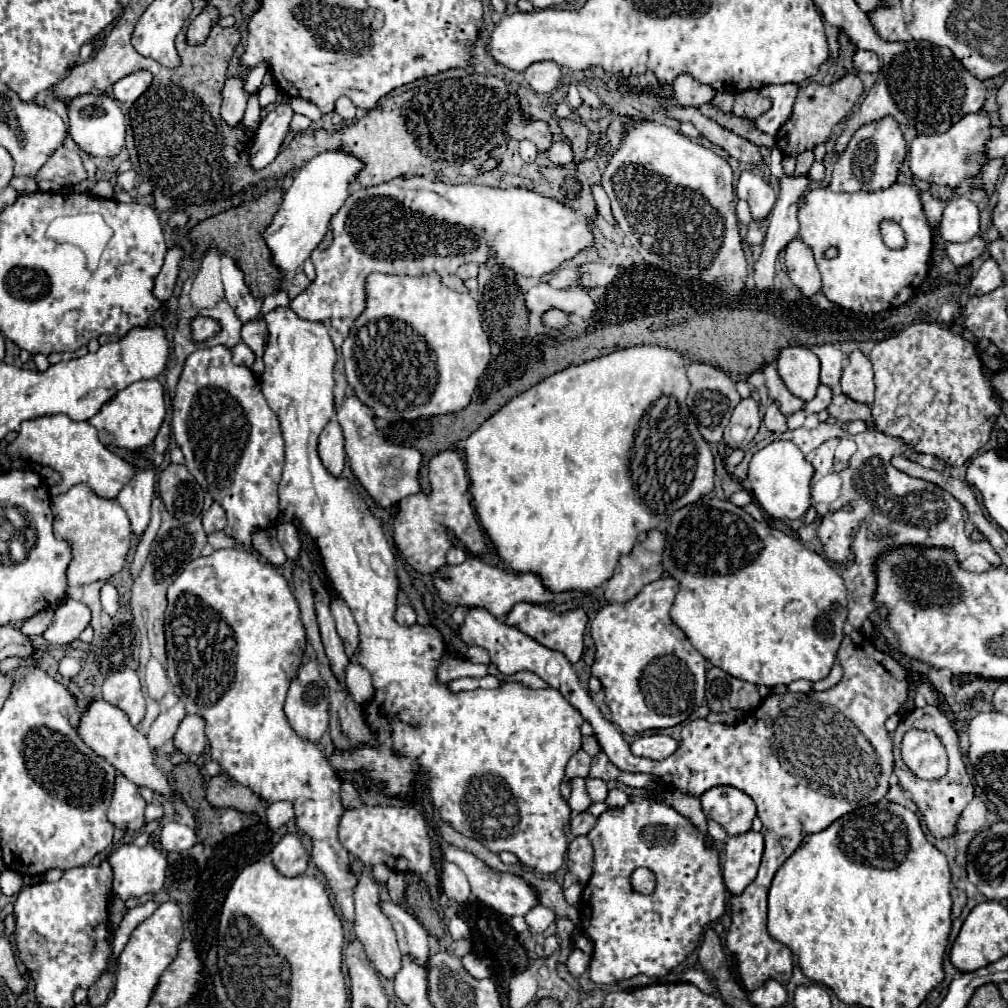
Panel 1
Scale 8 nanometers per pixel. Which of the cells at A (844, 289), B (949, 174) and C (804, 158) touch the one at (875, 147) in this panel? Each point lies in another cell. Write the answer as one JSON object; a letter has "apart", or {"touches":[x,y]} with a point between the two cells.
{"A":{"touches":[860,190]},"B":{"touches":[907,150]},"C":"apart"}

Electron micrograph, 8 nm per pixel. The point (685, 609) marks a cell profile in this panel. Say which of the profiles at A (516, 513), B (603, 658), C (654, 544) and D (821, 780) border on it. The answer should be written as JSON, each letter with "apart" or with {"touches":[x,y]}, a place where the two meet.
{"A":{"touches":[681,508]},"B":{"touches":[678,626]},"C":{"touches":[662,552]},"D":{"touches":[837,649]}}

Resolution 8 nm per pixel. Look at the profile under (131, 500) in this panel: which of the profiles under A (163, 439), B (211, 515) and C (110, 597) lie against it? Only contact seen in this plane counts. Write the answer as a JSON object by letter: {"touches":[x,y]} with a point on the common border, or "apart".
{"A":"apart","B":"apart","C":"apart"}

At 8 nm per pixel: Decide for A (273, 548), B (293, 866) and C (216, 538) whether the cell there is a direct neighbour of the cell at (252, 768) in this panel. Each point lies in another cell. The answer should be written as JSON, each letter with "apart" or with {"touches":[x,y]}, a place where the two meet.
{"A":{"touches":[264,559]},"B":{"touches":[309,856]},"C":{"touches":[225,548]}}

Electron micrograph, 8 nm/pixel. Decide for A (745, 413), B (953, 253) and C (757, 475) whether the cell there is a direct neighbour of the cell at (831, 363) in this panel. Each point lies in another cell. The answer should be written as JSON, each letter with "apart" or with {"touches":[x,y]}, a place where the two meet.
{"A":"apart","B":"apart","C":"apart"}

